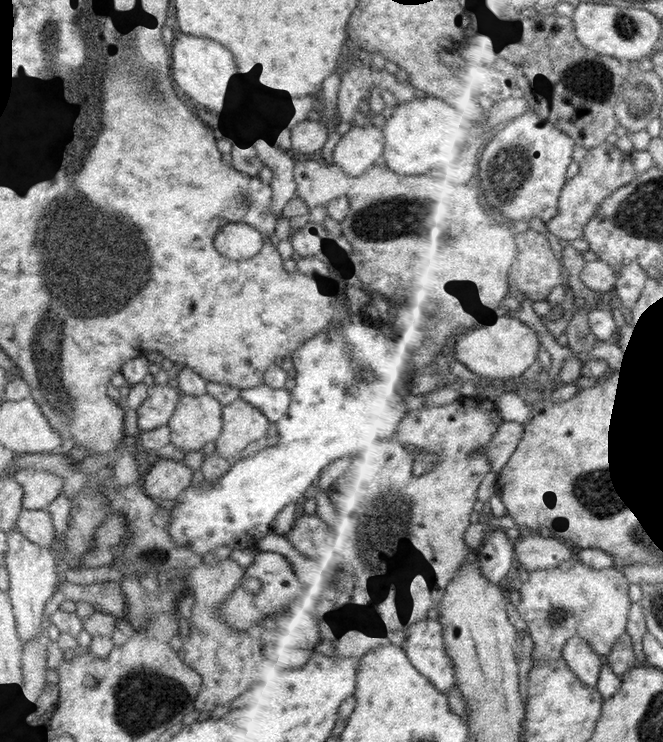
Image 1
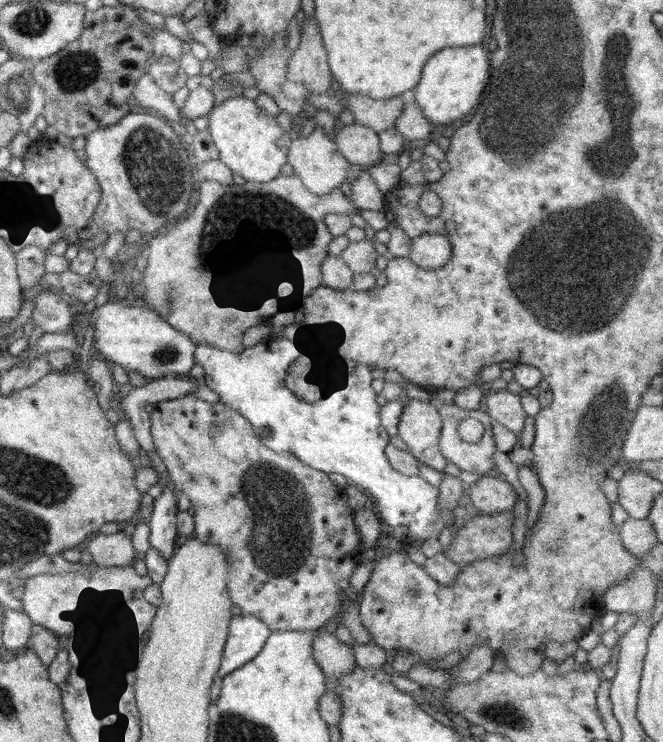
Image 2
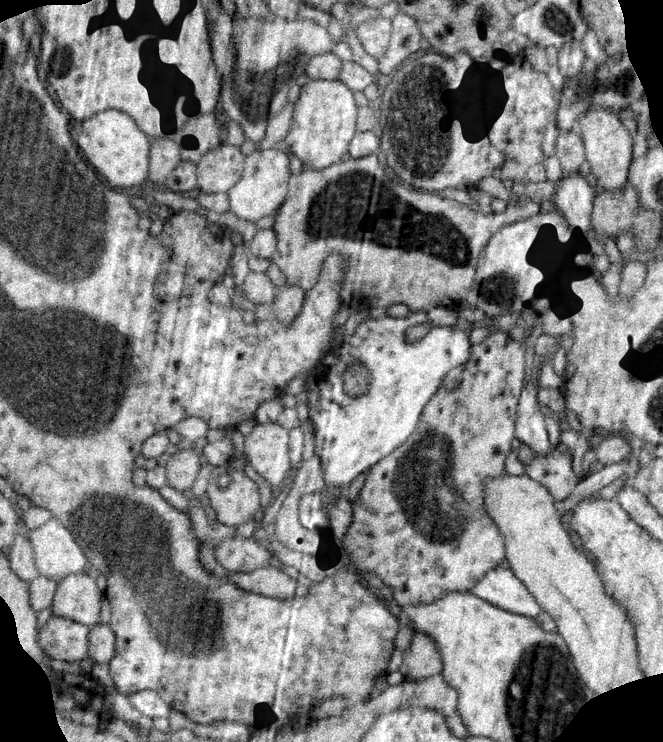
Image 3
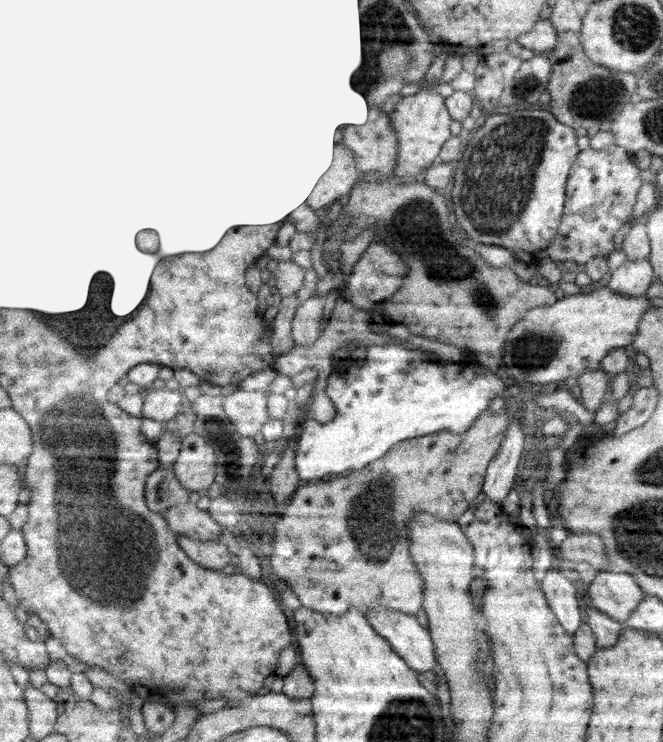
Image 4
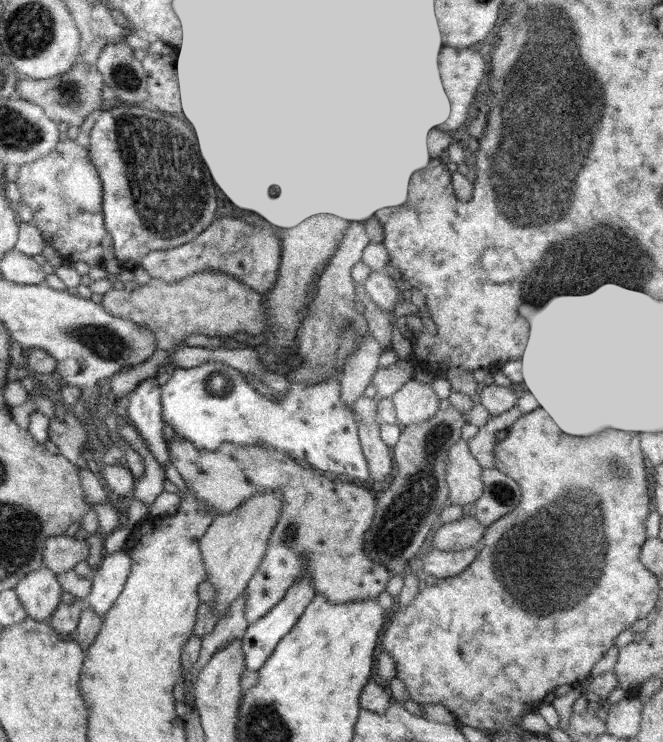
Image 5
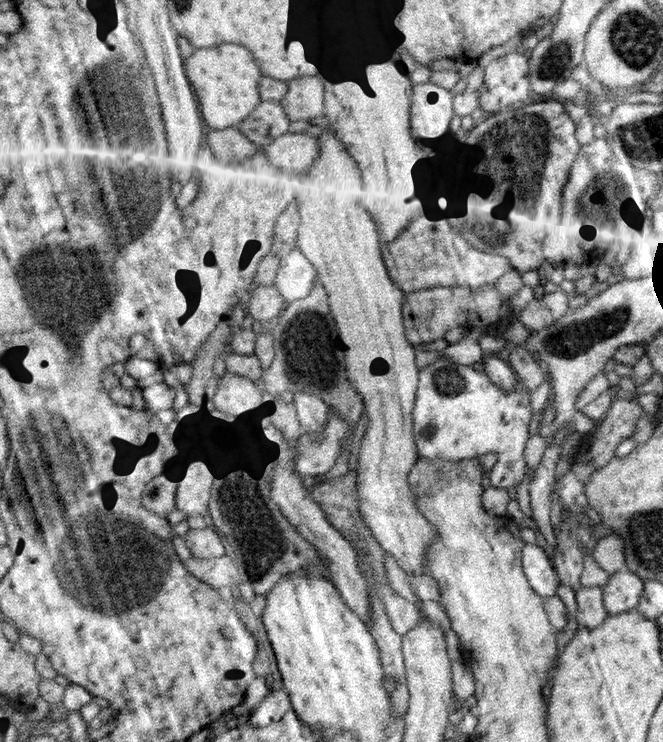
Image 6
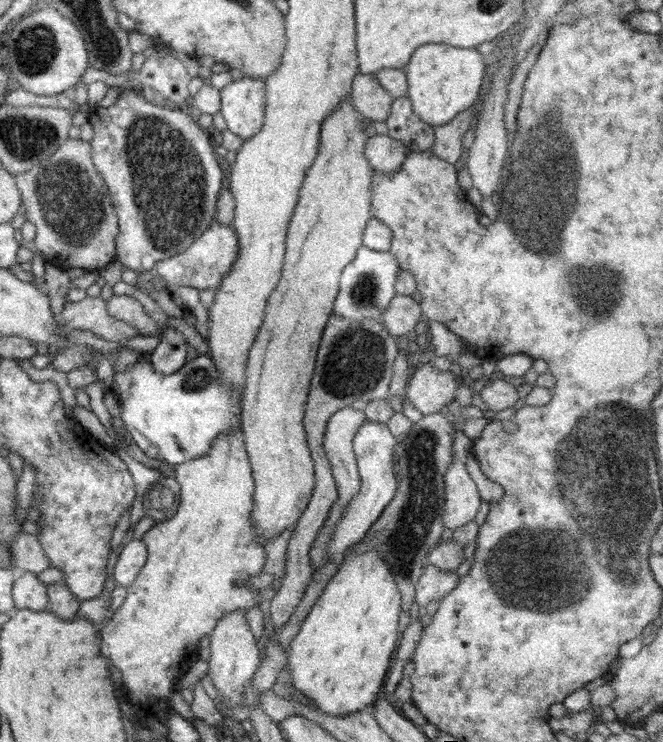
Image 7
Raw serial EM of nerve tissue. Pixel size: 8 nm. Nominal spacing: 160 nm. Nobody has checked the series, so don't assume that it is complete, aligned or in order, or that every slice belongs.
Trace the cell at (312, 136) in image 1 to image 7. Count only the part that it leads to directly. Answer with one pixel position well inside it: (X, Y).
(385, 154)

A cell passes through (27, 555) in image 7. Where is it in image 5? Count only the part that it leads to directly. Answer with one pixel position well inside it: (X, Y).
(61, 553)

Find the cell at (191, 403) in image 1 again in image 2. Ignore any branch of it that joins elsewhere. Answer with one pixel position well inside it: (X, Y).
(478, 458)

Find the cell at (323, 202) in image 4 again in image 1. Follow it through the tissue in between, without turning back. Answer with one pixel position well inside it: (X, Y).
(360, 148)

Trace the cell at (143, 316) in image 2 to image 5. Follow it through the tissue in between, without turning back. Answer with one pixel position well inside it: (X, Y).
(88, 344)

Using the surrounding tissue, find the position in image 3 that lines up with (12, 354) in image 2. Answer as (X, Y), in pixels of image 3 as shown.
(622, 238)

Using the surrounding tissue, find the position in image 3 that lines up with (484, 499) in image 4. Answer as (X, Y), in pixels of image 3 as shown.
(520, 434)

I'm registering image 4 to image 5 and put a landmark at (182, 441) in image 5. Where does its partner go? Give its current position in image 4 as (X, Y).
(480, 441)

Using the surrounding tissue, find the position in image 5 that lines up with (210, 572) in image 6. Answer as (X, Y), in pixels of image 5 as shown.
(446, 573)

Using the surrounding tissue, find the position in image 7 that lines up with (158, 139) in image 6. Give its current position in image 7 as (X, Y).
(510, 137)

